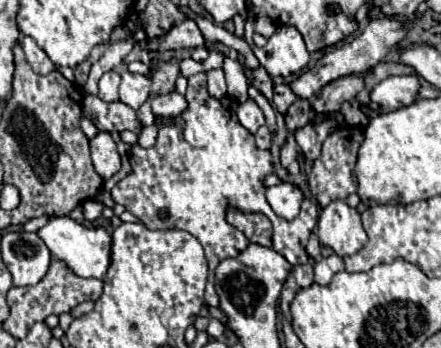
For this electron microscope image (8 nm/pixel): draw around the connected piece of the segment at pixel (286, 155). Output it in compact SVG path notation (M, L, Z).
M289 136L289 140L285 142L285 146L281 150L281 166L287 168L293 160L297 160L297 146L295 146L295 140Z

